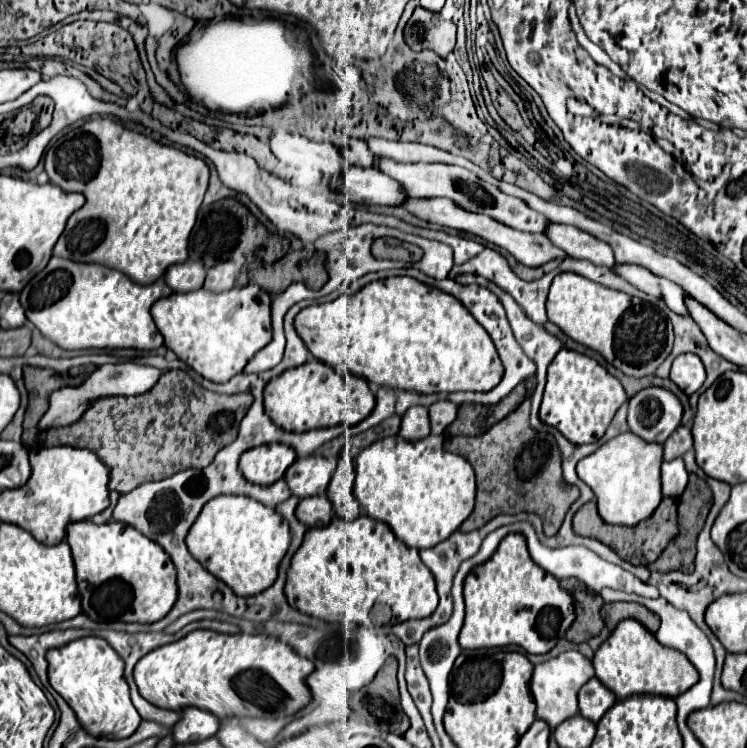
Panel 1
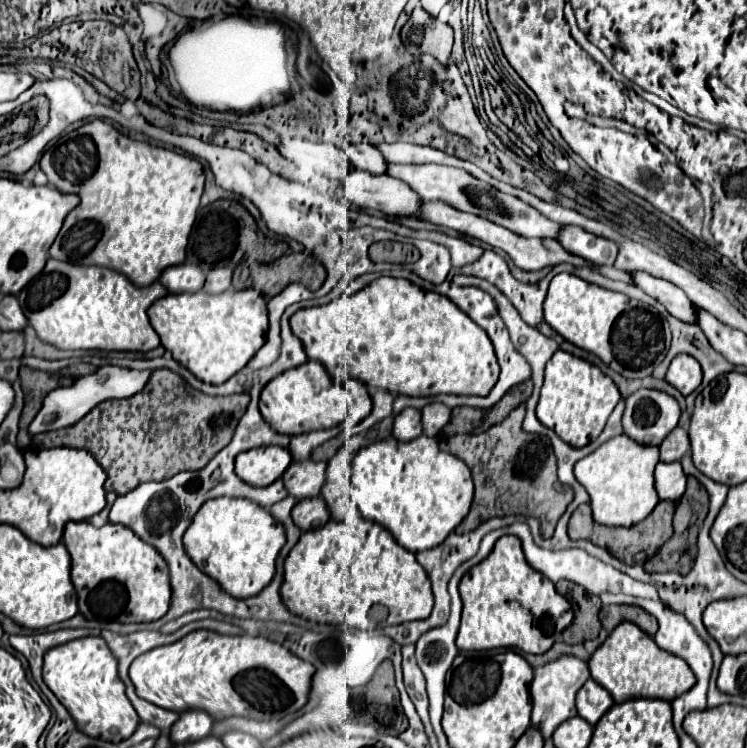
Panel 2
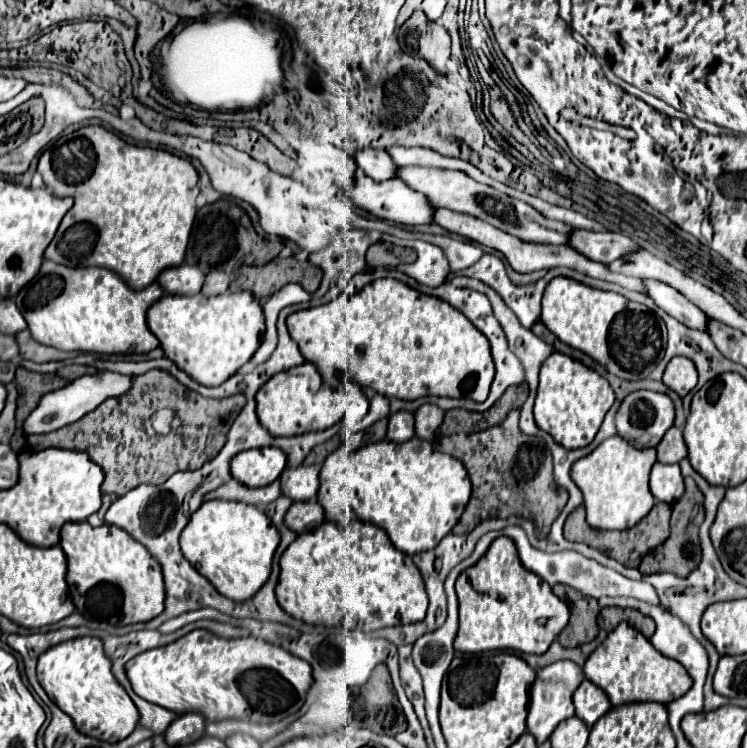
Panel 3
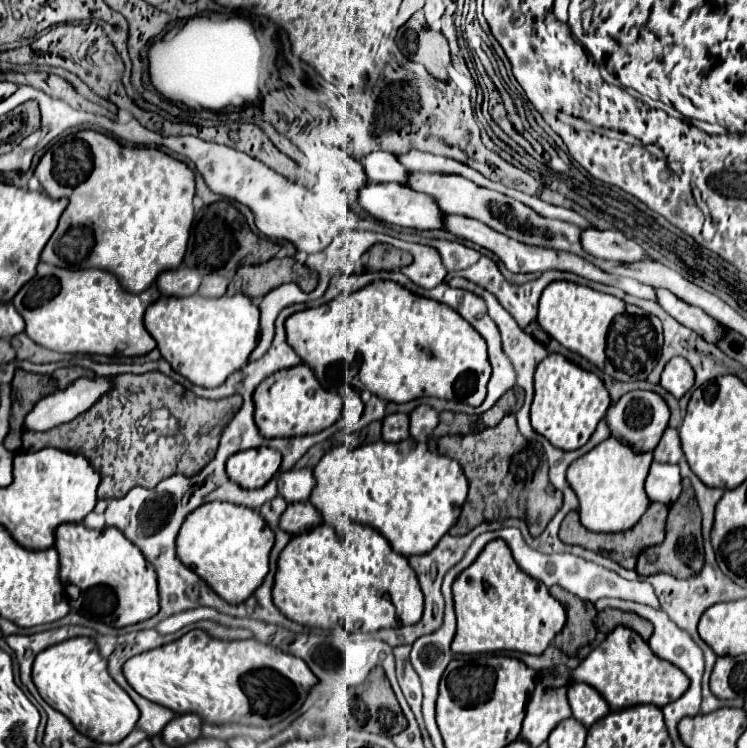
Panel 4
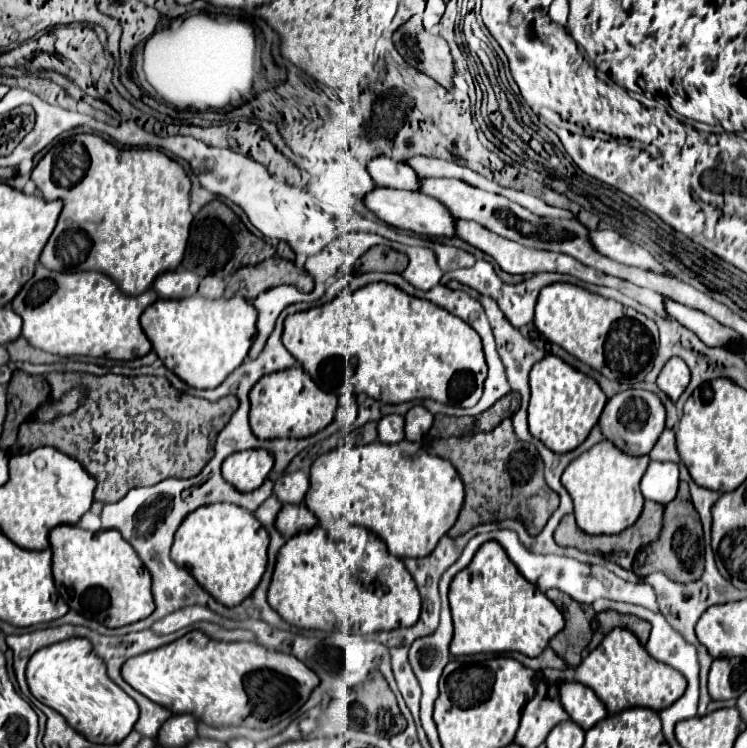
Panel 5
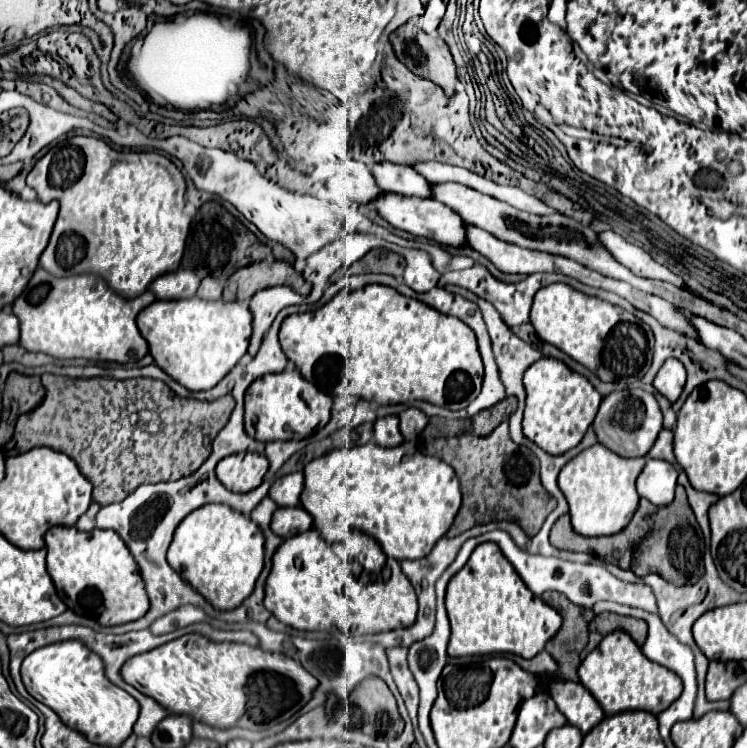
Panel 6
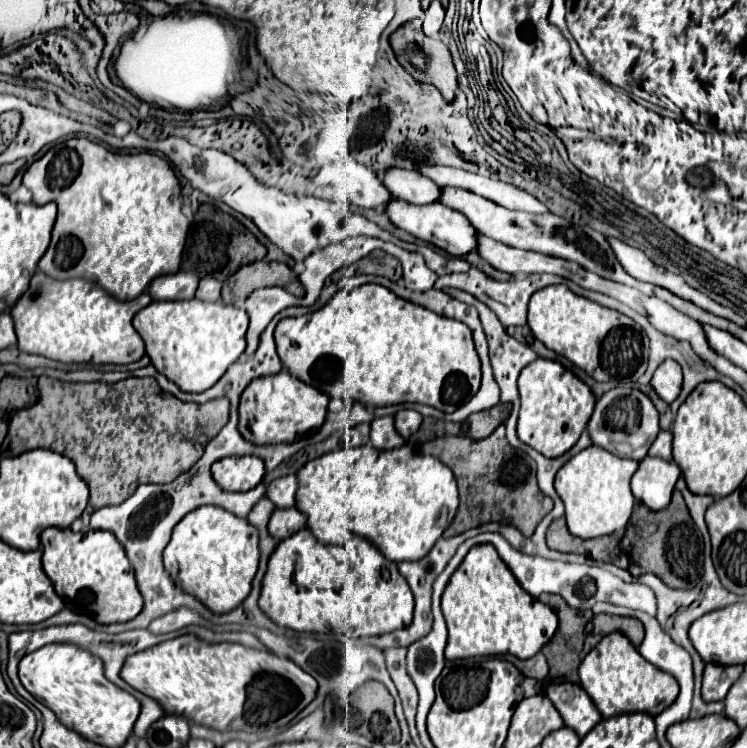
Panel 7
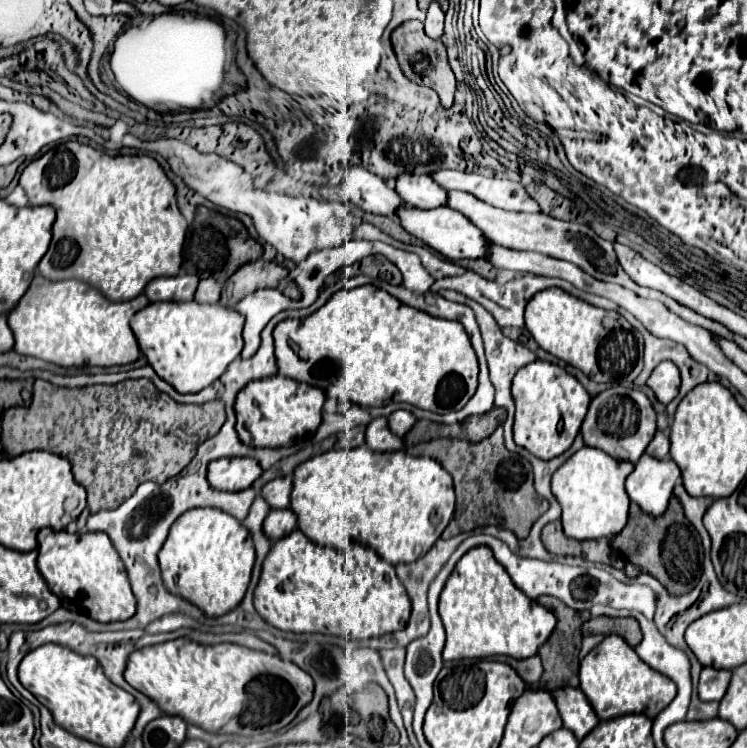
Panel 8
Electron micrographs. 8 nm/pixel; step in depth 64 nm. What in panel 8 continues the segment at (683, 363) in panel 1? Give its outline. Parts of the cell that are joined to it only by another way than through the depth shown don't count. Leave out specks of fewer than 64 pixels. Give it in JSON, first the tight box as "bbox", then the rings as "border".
{"bbox":[648,362,680,404],"border":[[[660,362],[652,376],[648,378],[648,386],[654,390],[656,398],[662,404],[670,404],[678,396],[680,388],[680,370],[672,362]]]}

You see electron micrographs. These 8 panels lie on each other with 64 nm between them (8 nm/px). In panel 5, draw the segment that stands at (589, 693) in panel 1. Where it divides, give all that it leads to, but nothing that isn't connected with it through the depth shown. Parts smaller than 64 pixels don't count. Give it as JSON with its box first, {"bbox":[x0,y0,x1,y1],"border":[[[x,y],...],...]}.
{"bbox":[560,682,608,730],"border":[[[564,682],[560,686],[560,700],[570,718],[580,724],[584,730],[590,730],[596,722],[608,716],[602,700],[584,684]]]}

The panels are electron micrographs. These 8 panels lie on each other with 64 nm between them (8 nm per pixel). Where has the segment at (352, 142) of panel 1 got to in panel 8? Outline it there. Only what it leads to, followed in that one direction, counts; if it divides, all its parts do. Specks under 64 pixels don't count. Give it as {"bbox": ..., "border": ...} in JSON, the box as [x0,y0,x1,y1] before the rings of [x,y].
{"bbox":[396,174,446,208],"border":[[[404,174],[396,178],[396,192],[400,198],[414,208],[438,208],[446,204],[446,190],[436,184],[430,176]]]}

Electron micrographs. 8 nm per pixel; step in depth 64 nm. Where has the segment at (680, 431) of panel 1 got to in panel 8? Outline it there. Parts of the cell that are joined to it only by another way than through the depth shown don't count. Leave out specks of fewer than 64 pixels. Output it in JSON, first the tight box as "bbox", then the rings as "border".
{"bbox":[646,432,670,458],"border":[[[656,432],[654,440],[646,448],[646,452],[650,456],[654,456],[654,458],[668,458],[668,454],[670,454],[670,438],[664,432]]]}

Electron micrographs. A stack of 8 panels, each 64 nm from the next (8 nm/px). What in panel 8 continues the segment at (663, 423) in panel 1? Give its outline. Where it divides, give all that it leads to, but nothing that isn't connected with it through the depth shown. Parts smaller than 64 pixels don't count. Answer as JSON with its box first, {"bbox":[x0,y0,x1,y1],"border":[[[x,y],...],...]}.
{"bbox":[580,386,656,464],"border":[[[612,386],[592,398],[580,432],[588,446],[600,448],[616,460],[628,460],[636,464],[656,434],[656,412],[640,390]]]}

